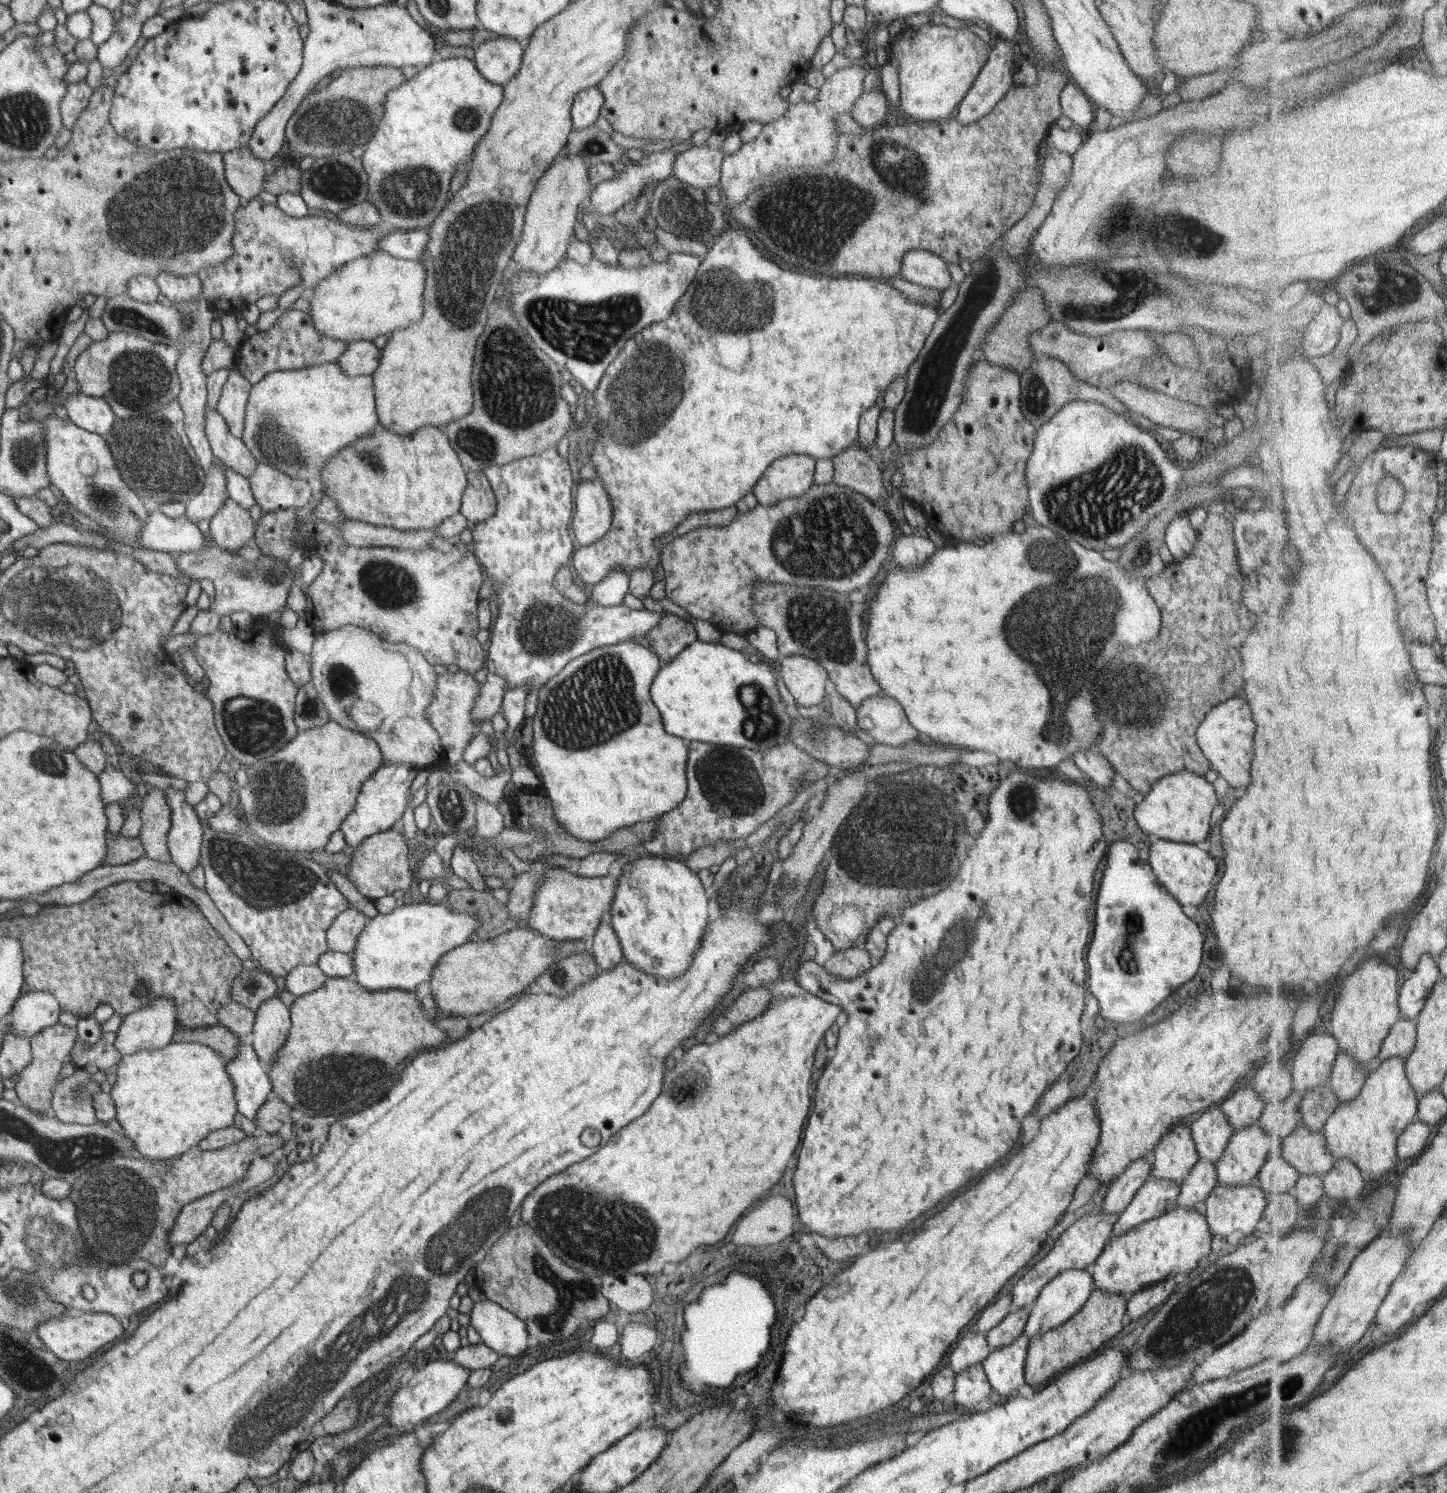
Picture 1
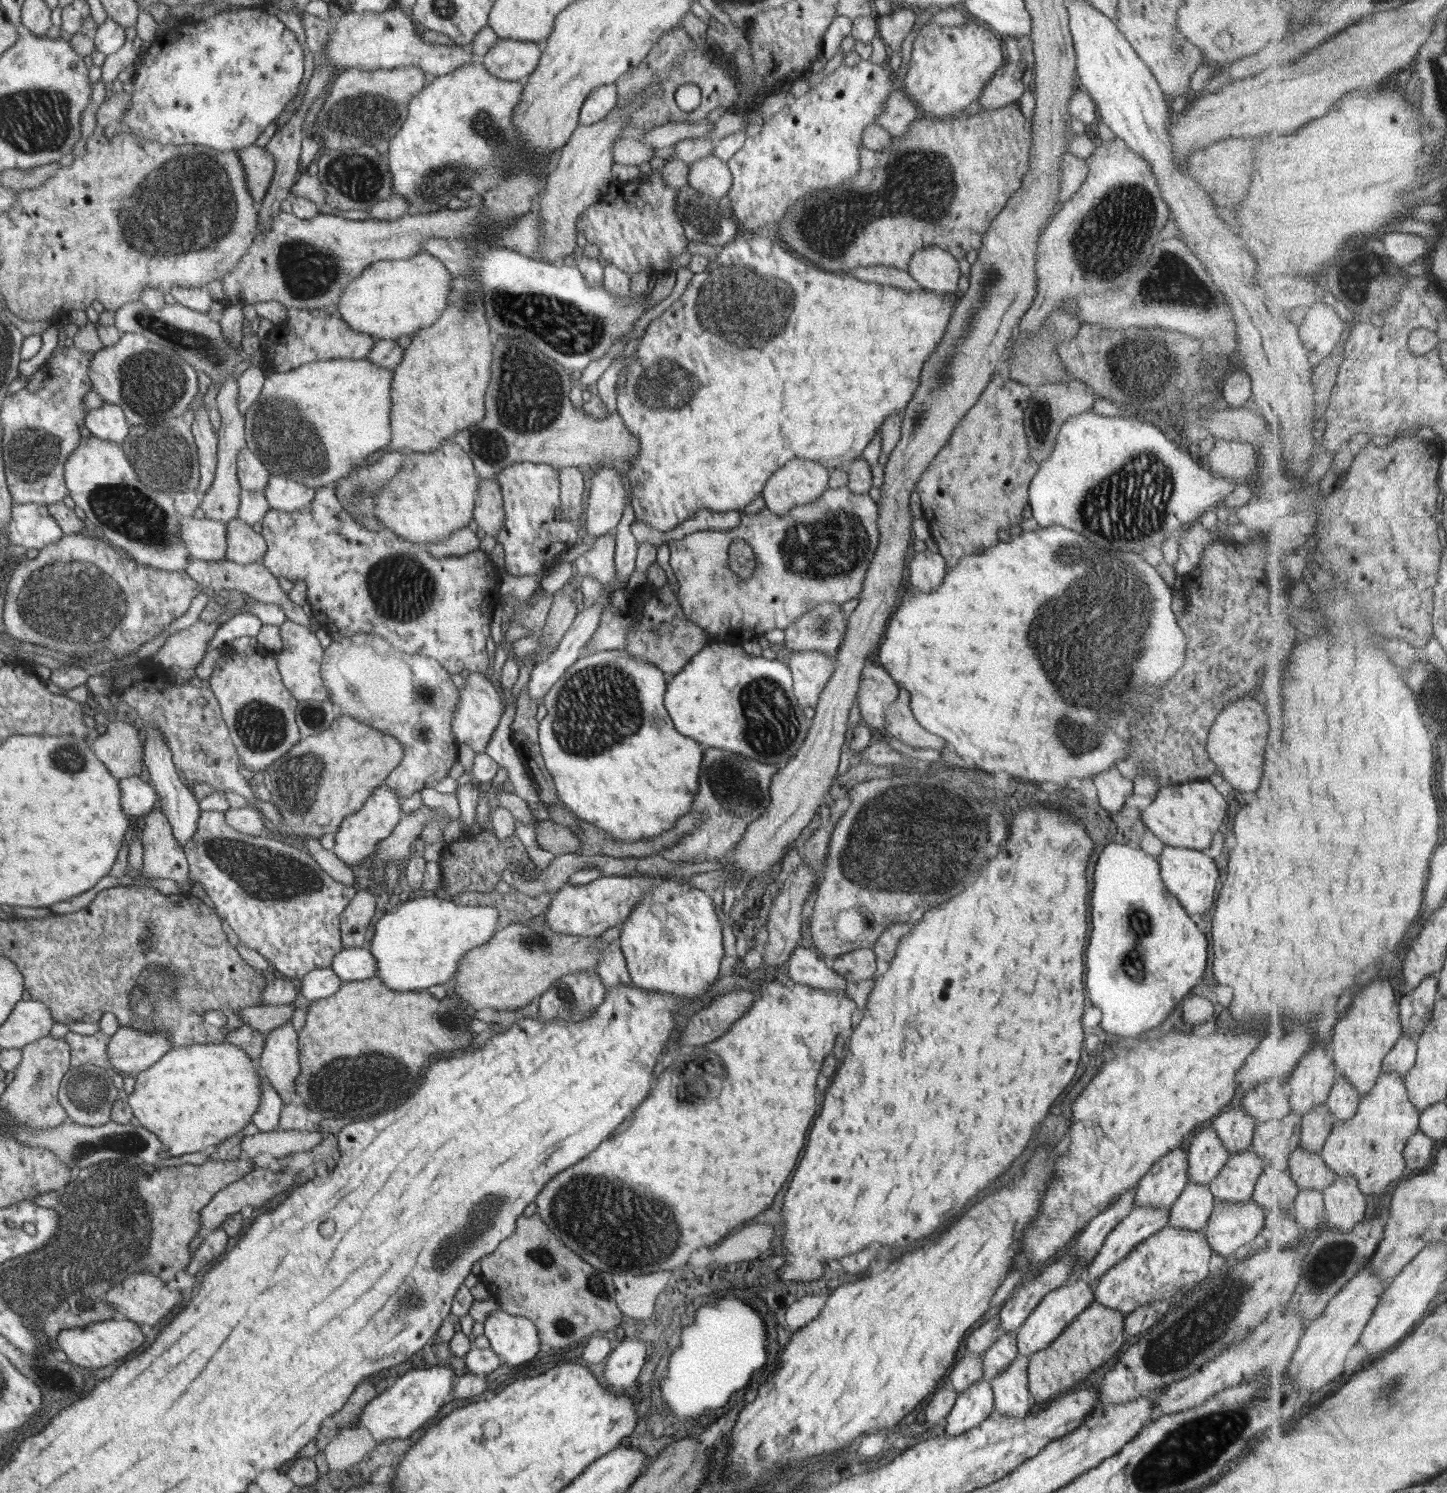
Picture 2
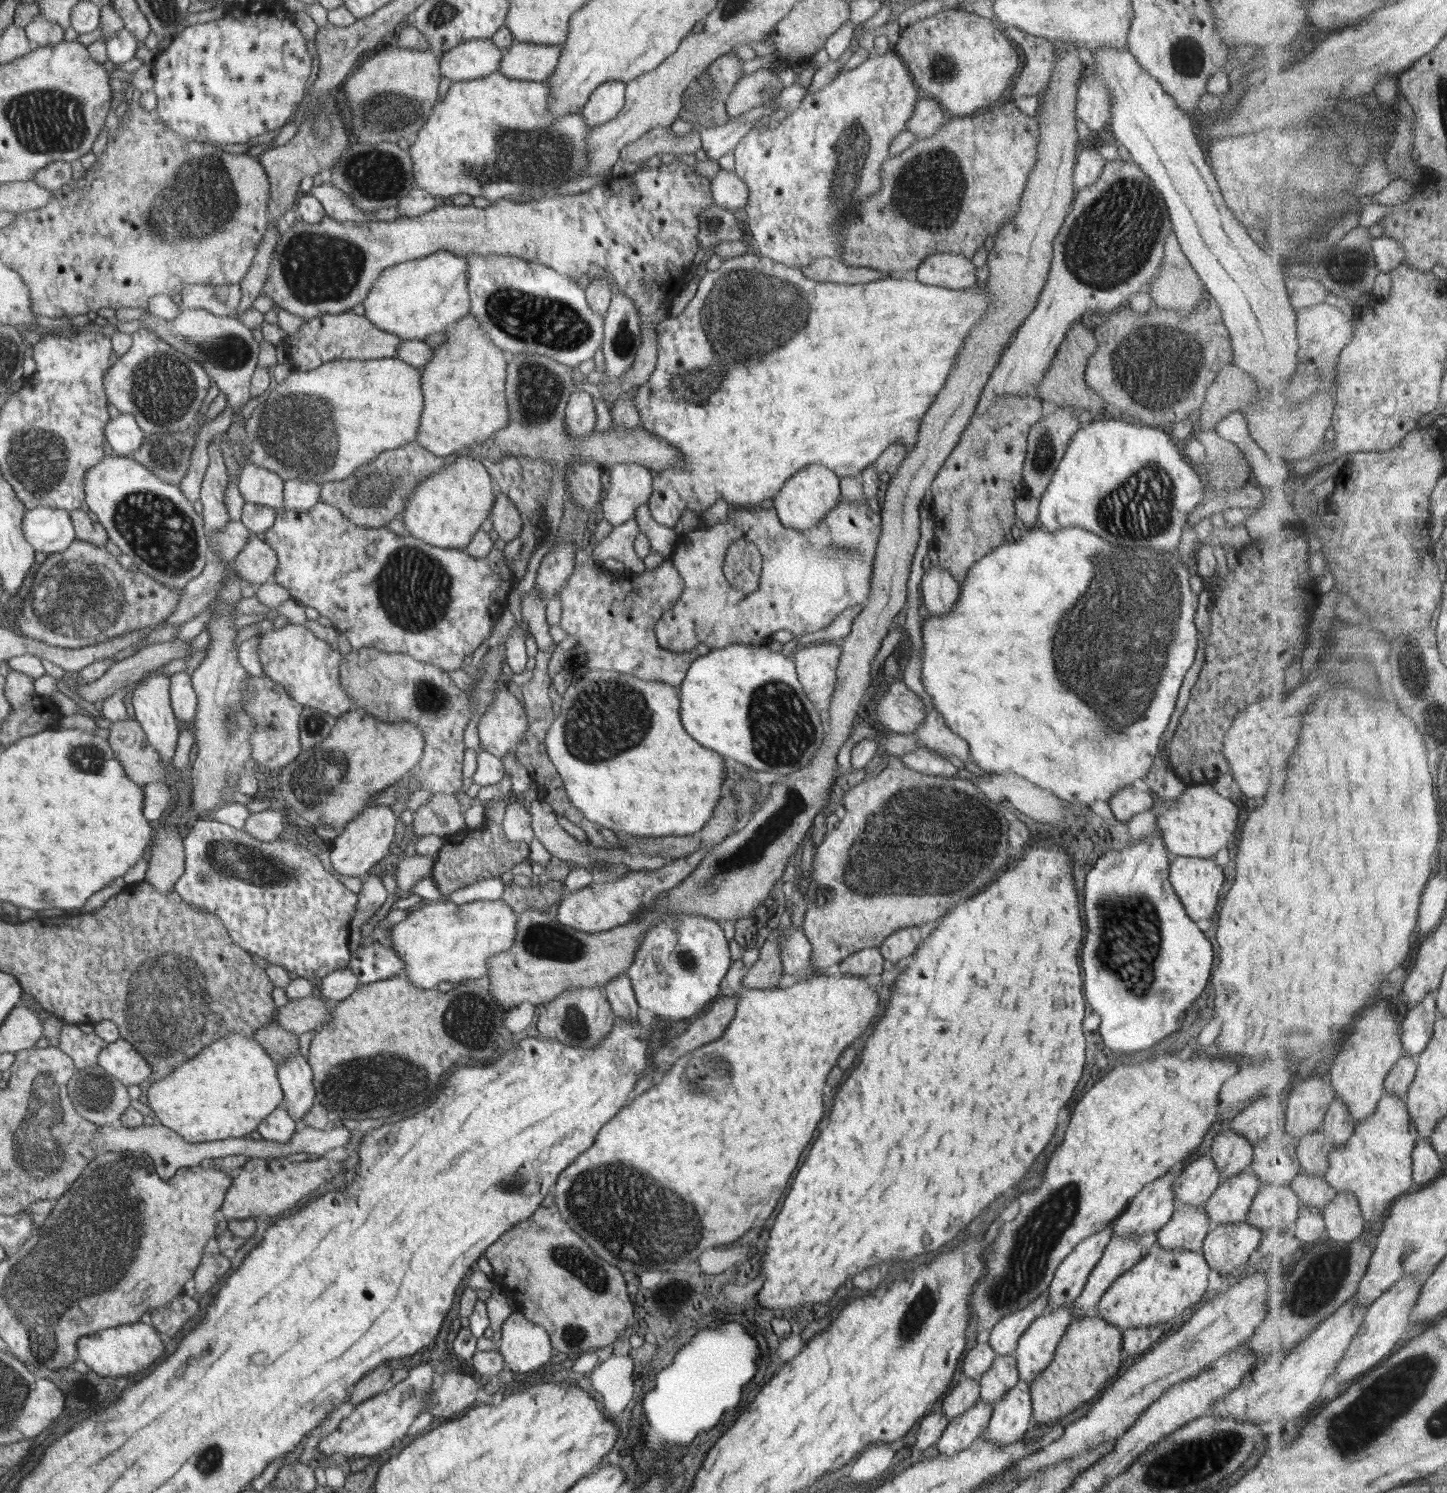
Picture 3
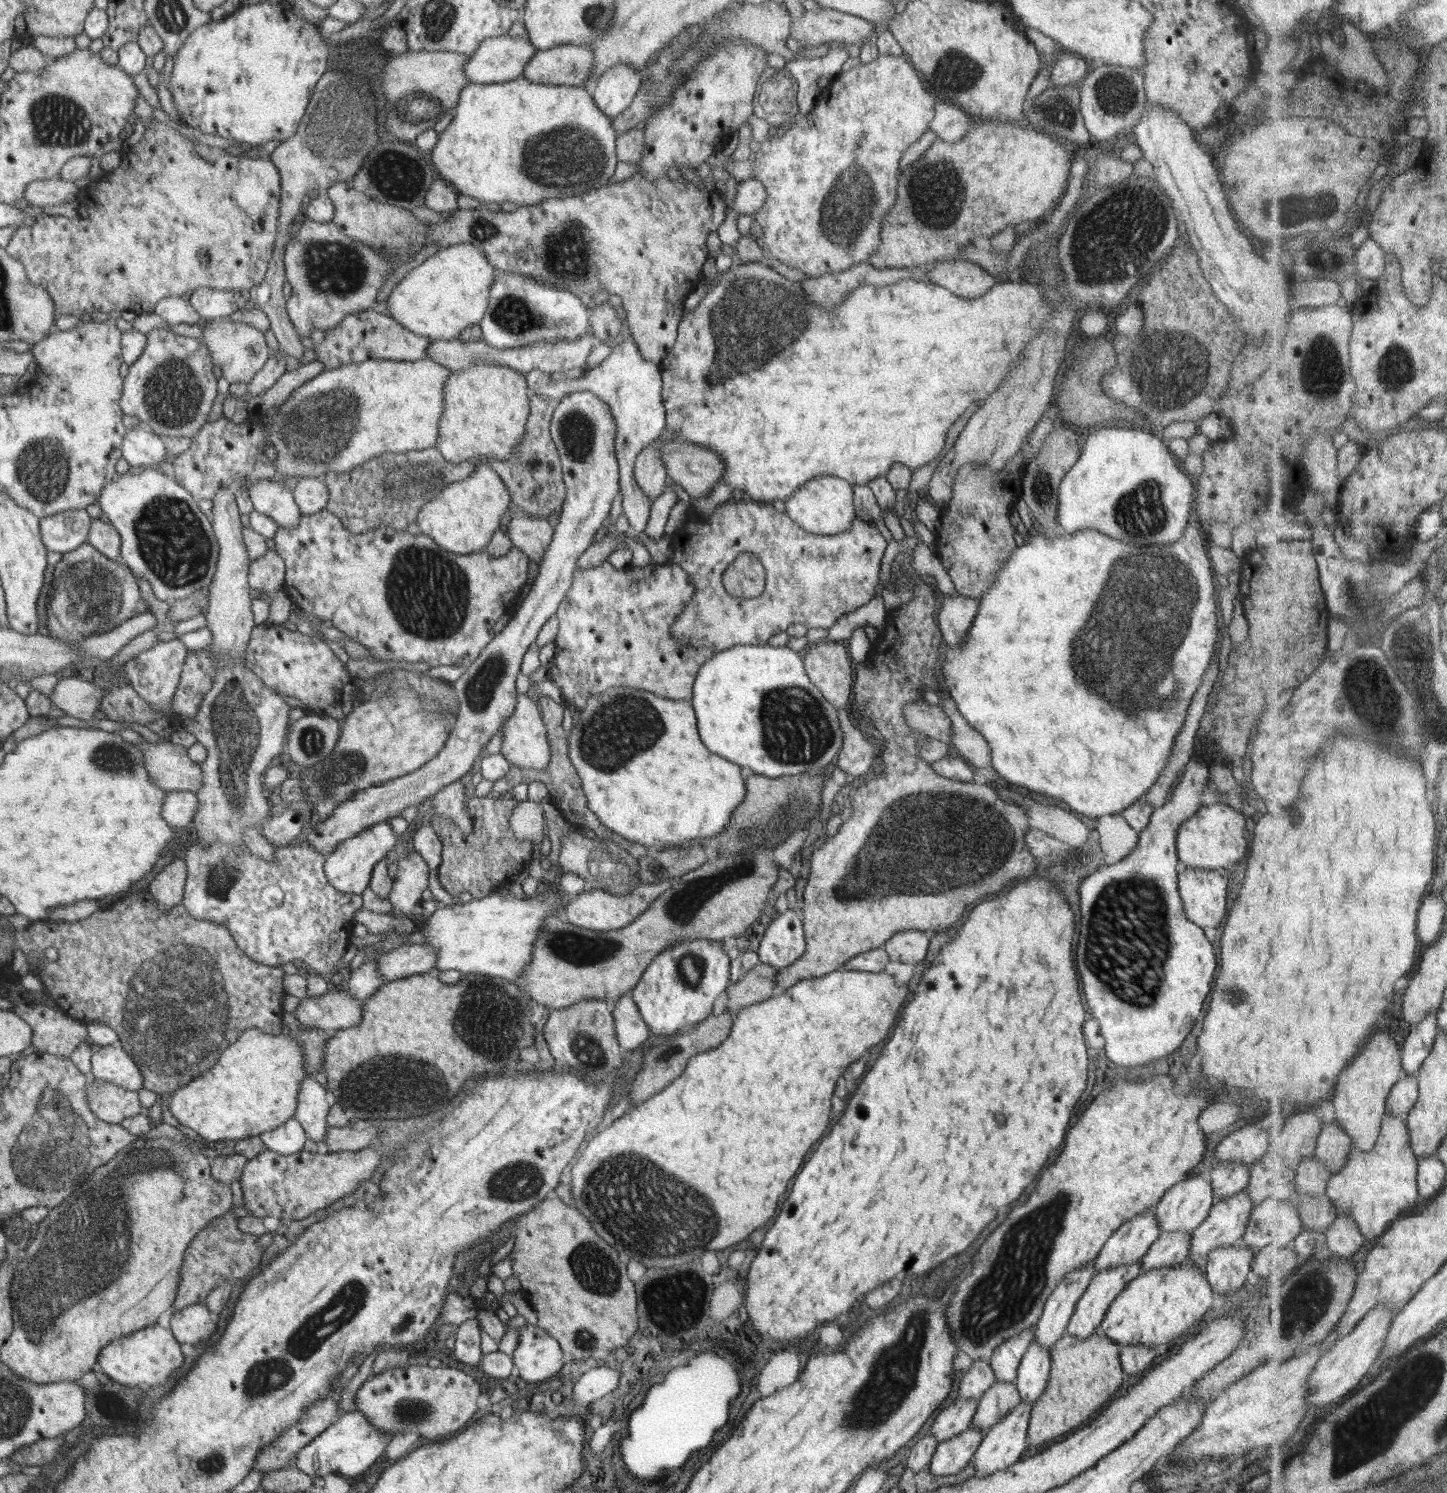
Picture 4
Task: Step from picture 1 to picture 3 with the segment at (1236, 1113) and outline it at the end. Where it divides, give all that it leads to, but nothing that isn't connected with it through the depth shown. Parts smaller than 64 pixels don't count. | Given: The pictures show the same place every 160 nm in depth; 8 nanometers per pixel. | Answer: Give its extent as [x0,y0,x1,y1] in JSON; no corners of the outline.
[1211,1125,1253,1182]

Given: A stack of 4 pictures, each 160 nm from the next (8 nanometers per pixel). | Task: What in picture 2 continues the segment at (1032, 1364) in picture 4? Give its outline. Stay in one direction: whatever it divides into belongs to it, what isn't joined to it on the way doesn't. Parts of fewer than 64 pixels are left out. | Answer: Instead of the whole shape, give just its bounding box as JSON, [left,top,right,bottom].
[1017,1277,1094,1358]

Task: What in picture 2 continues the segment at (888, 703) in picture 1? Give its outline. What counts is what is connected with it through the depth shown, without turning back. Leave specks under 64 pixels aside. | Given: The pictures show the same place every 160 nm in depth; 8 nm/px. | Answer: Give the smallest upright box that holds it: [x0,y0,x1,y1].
[881,689,947,751]

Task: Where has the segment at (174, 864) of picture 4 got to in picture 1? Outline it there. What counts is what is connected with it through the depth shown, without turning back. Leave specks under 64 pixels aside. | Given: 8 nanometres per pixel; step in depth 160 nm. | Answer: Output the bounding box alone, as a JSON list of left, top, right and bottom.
[139,787,172,863]

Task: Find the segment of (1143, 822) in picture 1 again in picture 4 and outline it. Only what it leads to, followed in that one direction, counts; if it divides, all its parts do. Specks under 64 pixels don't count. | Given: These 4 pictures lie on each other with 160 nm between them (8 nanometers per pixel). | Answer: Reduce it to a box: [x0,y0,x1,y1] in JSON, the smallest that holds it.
[1177,803,1252,870]

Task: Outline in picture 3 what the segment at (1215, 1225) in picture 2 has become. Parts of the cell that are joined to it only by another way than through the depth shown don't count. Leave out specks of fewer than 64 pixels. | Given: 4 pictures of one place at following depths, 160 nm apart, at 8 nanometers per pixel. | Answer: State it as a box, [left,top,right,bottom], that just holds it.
[1202,1222,1262,1276]

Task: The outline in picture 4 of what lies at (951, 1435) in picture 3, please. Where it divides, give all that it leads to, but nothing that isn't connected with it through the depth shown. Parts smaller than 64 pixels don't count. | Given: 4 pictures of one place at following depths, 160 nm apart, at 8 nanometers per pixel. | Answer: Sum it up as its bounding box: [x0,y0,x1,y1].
[930,1424,982,1476]

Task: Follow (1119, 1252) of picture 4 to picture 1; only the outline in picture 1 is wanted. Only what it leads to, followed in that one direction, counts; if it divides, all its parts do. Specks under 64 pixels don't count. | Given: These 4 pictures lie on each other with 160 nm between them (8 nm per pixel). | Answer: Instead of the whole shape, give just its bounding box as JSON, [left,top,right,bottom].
[1149,1124,1198,1184]

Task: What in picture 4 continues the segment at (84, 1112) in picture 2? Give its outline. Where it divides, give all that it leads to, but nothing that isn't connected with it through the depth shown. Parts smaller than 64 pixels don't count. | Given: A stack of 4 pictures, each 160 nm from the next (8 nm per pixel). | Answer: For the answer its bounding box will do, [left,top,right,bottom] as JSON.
[87,1080,142,1124]

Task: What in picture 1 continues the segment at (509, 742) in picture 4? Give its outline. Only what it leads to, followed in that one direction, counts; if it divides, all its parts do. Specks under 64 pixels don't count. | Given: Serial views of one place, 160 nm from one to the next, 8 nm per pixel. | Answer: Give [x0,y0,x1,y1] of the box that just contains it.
[427,670,481,764]

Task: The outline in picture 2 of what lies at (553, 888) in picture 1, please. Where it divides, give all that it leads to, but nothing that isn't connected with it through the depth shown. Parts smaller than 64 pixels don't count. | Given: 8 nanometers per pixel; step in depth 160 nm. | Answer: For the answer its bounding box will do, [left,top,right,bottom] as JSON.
[544,875,657,937]

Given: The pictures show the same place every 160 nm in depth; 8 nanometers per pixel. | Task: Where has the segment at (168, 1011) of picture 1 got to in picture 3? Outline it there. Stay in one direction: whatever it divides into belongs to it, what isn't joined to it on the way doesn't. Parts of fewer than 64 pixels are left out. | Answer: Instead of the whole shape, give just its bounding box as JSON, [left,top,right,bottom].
[97,1038,154,1086]

